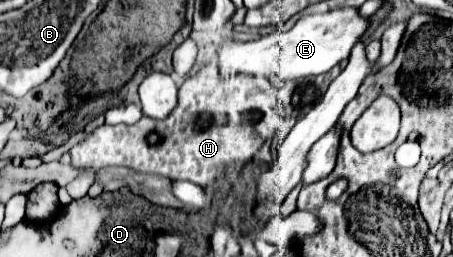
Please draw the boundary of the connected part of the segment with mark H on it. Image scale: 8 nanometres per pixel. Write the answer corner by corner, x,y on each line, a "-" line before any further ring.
207,63
197,75
183,81
179,87
179,107
169,115
169,119
157,121
143,117
135,125
101,125
89,133
81,143
69,149
71,165
81,173
67,185
67,191
73,199
87,195
87,189
95,181
95,173
103,167
129,167
137,173
159,173
175,181
193,181
203,189
209,189
217,179
225,175
225,167
247,163
267,139
273,139
279,123
285,119
283,105
271,95
275,87
265,77
233,77
231,81
221,81
217,71

